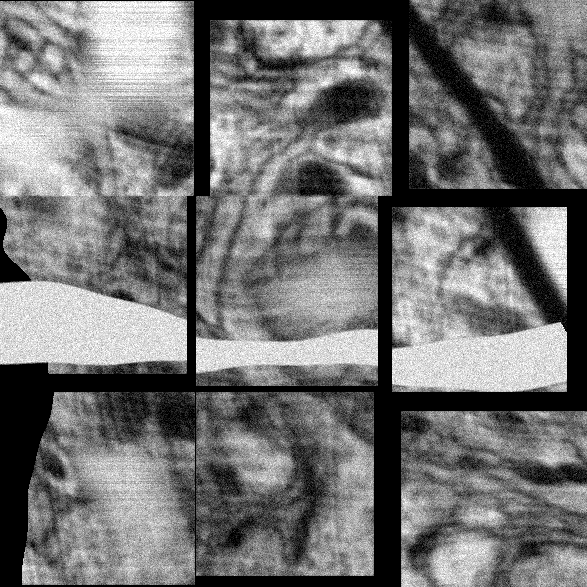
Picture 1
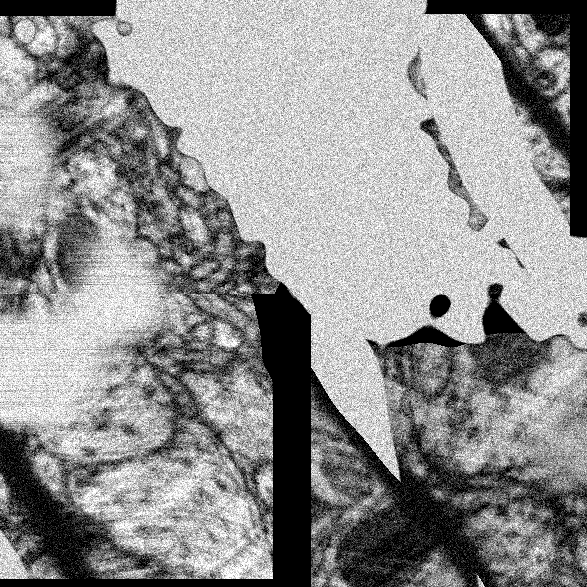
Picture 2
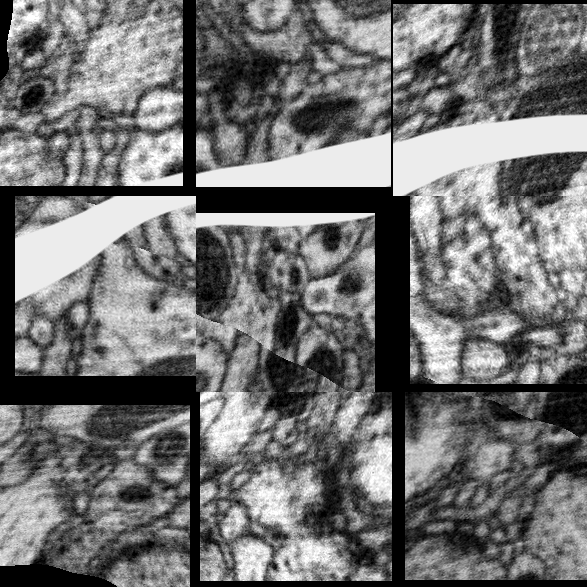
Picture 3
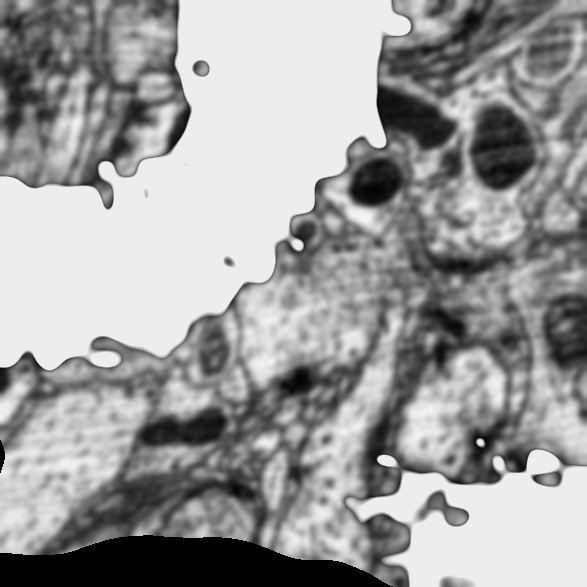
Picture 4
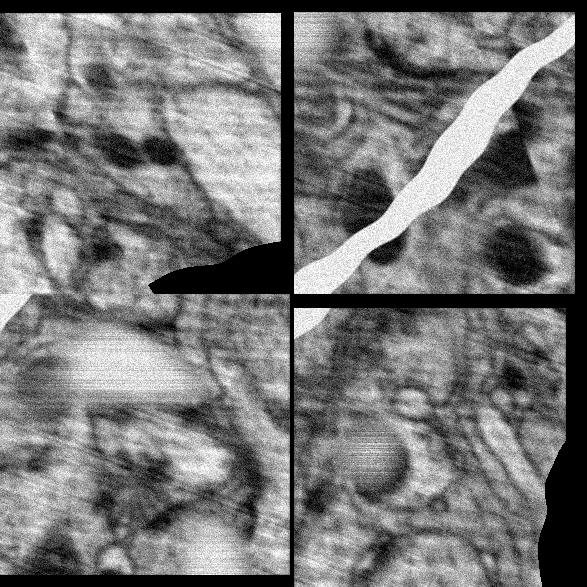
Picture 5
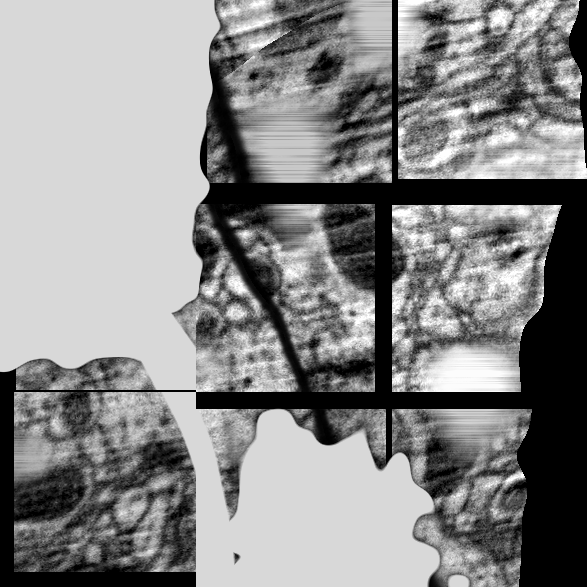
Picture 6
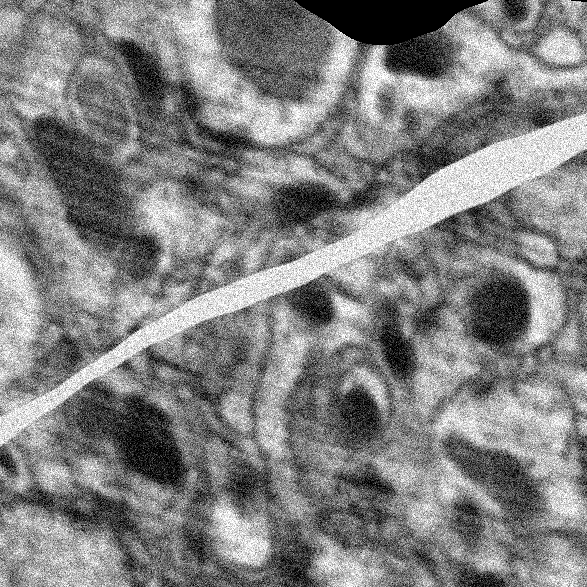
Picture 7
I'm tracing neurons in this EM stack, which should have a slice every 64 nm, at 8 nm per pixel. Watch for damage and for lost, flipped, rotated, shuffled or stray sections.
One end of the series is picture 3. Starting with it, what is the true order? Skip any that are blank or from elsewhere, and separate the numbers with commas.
3, 7, 1, 5, 4, 6, 2

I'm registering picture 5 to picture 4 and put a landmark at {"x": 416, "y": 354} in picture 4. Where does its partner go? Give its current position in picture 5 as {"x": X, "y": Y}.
{"x": 209, "y": 410}

